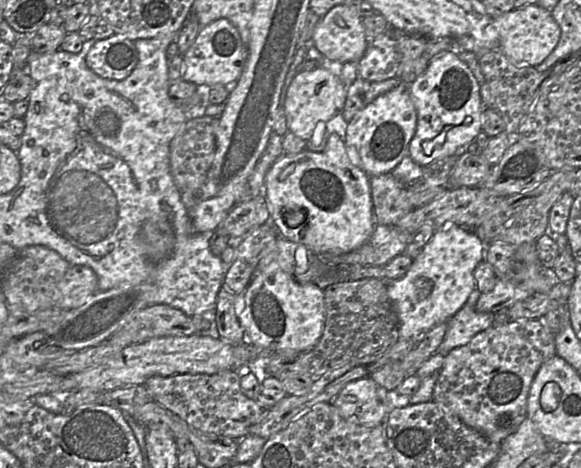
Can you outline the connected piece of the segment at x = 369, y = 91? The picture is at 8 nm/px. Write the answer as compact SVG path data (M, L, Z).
M358 76L347 89L347 97L342 110L343 119L349 123L376 97L394 89L400 82L399 78L396 77L379 82L369 82Z

